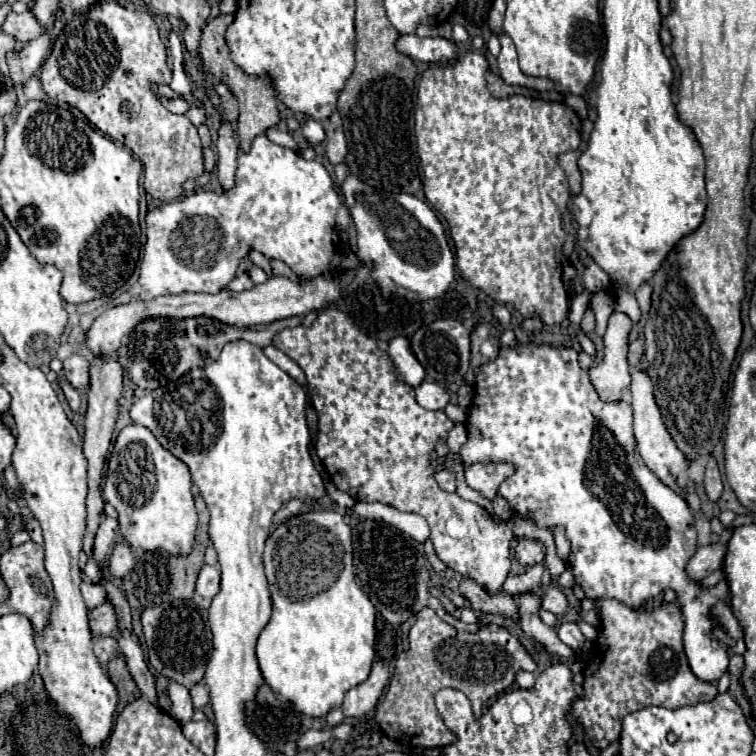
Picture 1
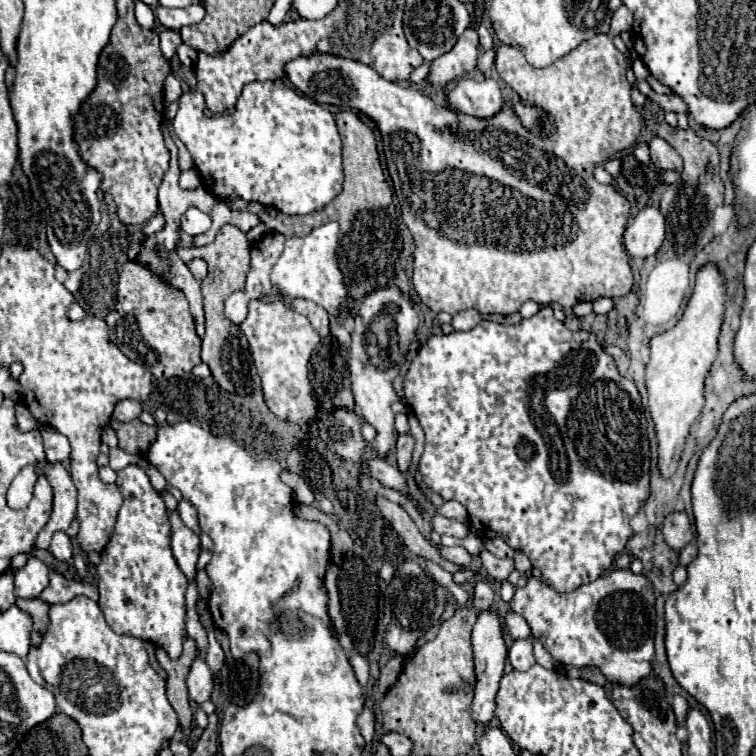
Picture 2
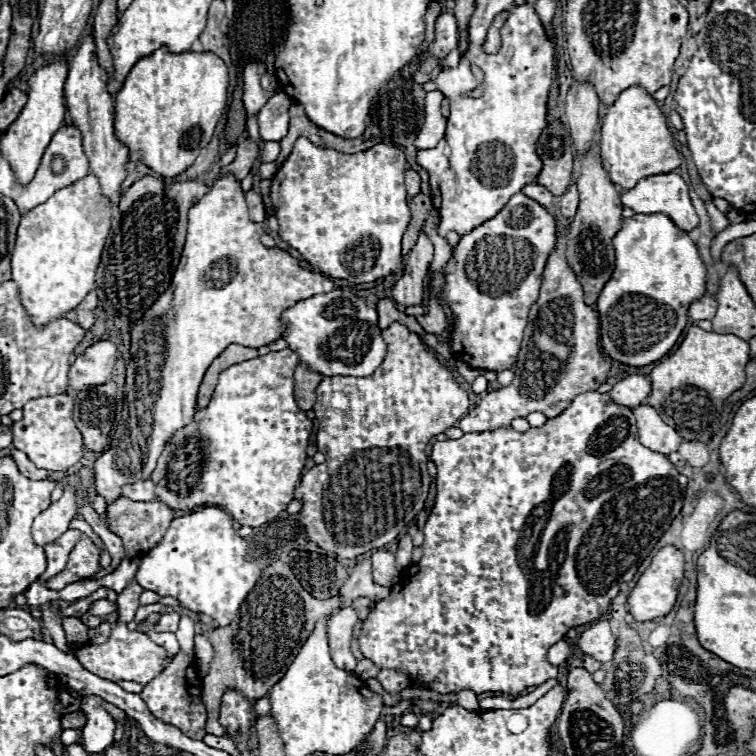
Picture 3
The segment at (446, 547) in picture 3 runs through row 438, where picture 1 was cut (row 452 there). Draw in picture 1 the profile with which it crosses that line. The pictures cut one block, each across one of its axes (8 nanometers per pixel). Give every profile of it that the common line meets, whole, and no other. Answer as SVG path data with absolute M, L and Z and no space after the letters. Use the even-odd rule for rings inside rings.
M516 344L514 348L512 346L510 348L502 346L494 360L482 364L478 368L476 388L474 388L472 404L468 408L468 418L466 418L466 432L468 432L468 440L464 442L464 446L458 452L464 470L468 466L472 466L472 464L478 464L478 462L490 462L490 464L508 462L508 464L512 464L514 472L512 472L512 476L508 476L498 486L498 496L504 496L504 500L508 500L508 504L512 504L512 512L516 514L516 518L530 520L538 528L544 528L544 530L550 530L554 526L564 526L566 538L570 540L570 554L566 556L564 564L574 574L574 578L580 584L580 588L584 590L586 598L616 598L622 604L626 604L628 608L640 608L650 598L658 596L662 590L672 588L680 596L680 604L682 604L680 608L684 612L684 650L686 650L686 658L688 658L690 670L704 682L716 682L726 672L726 668L728 668L726 644L716 640L710 634L710 628L714 626L710 612L712 612L712 606L718 600L730 602L728 584L722 580L714 588L702 588L700 584L696 584L696 582L692 582L688 578L686 564L692 558L692 554L696 552L696 526L694 526L692 512L690 512L686 500L680 498L676 492L672 492L666 484L662 484L660 478L640 458L638 448L636 448L636 438L632 434L632 408L630 408L630 404L626 400L618 400L618 402L604 402L604 400L600 400L596 388L590 382L588 370L580 368L580 364L578 364L578 352L574 348L552 348L552 346L534 346L534 344Z

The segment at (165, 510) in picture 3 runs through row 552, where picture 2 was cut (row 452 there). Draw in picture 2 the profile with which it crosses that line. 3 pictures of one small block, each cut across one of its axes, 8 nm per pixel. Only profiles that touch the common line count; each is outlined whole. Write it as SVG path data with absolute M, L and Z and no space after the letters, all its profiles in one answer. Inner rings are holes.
M112 420L112 428L118 434L120 448L128 454L146 454L148 446L156 434L156 426L146 426L140 420L134 420L130 424L122 424L122 422Z

